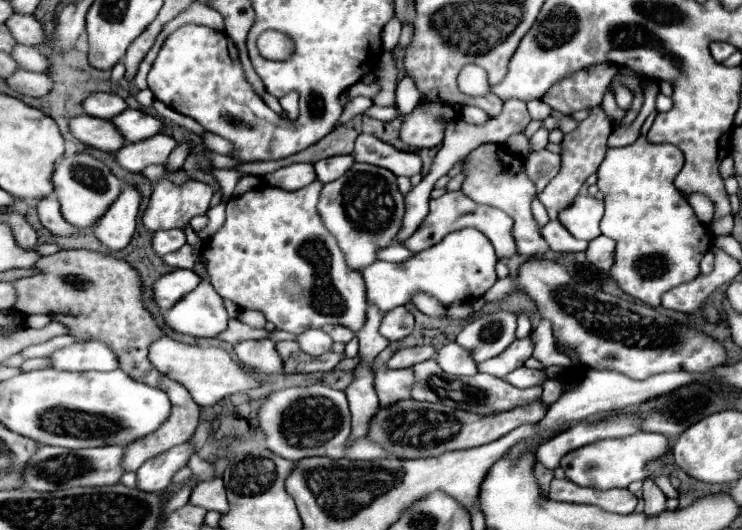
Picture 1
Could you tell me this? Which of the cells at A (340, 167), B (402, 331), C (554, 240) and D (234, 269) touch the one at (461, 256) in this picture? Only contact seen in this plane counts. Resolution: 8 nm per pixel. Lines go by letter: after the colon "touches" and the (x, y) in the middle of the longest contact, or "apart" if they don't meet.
A: apart
B: touches (394, 307)
C: apart
D: touches (365, 286)

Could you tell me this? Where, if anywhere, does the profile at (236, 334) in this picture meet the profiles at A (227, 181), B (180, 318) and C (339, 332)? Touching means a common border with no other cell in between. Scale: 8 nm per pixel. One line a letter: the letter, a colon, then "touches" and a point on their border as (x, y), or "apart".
A: apart
B: touches (225, 329)
C: apart

